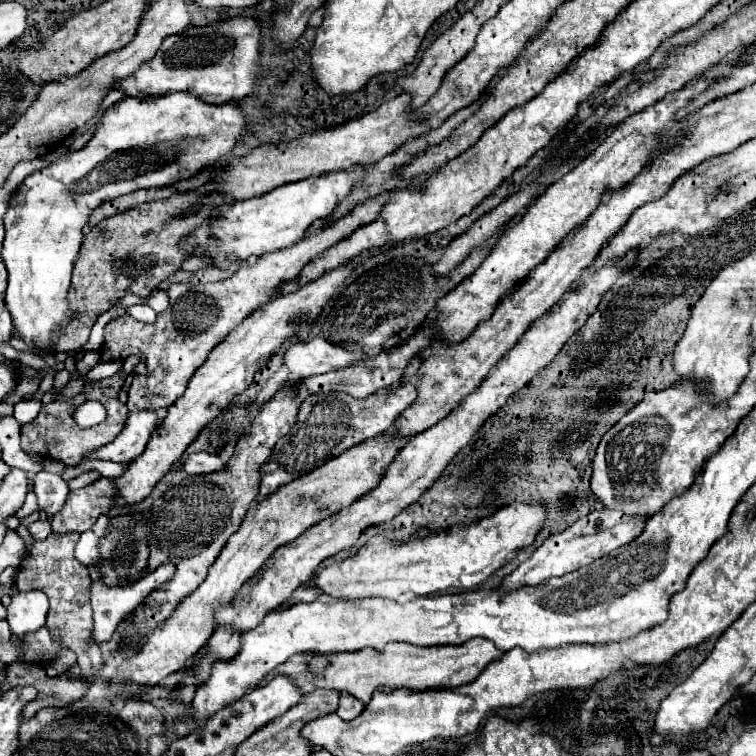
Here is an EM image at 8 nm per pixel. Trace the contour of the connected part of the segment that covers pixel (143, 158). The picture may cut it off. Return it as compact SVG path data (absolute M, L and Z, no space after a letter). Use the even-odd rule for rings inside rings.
M174 92L168 96L144 100L124 98L104 112L96 136L92 136L92 140L88 140L82 150L72 152L56 164L30 174L22 182L18 196L12 198L4 216L6 238L2 246L2 260L8 268L6 308L14 322L14 334L32 350L54 354L60 332L64 332L72 322L74 312L68 304L70 274L84 240L82 228L88 222L90 212L96 206L134 190L164 188L196 176L200 170L210 168L216 160L232 152L240 142L244 128L246 116L238 106L206 104L204 100L190 96L190 92Z

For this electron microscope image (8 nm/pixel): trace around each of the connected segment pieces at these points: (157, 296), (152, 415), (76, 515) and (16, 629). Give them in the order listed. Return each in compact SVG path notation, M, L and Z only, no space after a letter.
M163 290L152 294L145 304L149 305L156 313L162 312L170 306L168 296Z
M158 410L130 412L120 436L114 442L100 448L98 452L92 452L90 458L112 460L112 462L132 462L144 452L148 440L154 436L160 422L162 418Z
M100 478L94 484L70 492L62 510L52 516L52 532L82 534L90 530L100 514L108 514L114 508L116 498L116 478Z
M30 590L12 596L6 620L14 636L24 636L28 632L36 632L38 628L42 628L46 624L46 614L48 614L46 594Z

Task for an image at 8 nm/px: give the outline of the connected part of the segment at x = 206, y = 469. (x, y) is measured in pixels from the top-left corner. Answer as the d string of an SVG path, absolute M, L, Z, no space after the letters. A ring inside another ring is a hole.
M196 452L190 454L184 462L184 470L188 474L210 474L210 472L220 472L226 466L218 456L208 454L208 452Z

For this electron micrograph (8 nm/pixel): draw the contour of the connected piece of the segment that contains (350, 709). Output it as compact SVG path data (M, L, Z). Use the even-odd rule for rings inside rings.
M342 694L340 696L340 706L338 706L338 716L342 718L342 720L354 720L354 718L358 718L360 714L362 714L362 710L364 710L364 704L358 700L358 698L354 698L354 696L350 696L350 694Z

